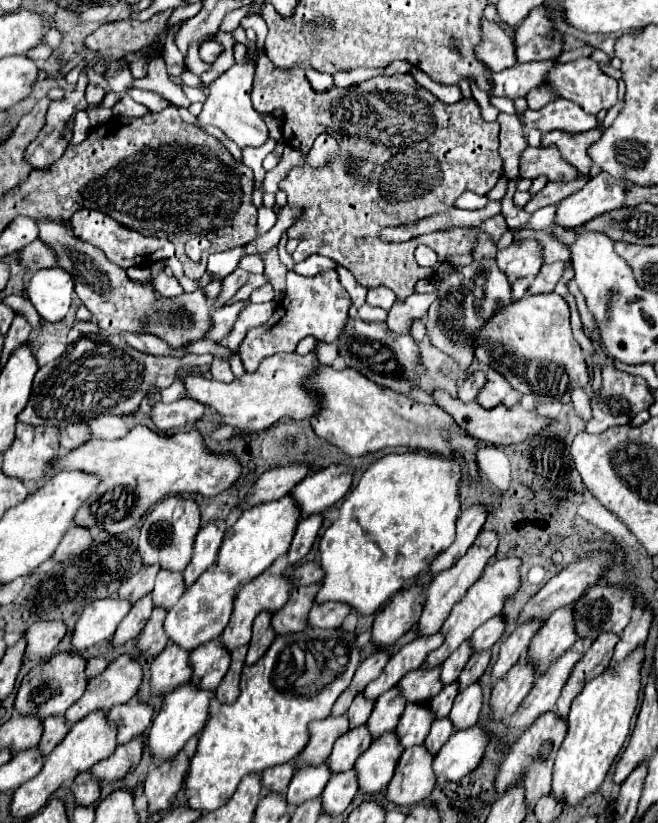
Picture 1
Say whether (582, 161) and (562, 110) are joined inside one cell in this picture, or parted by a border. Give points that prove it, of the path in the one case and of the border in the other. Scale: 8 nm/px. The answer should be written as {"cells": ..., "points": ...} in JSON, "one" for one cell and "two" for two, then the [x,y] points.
{"cells":"two","points":[[543,135],[552,130],[563,130],[572,134],[579,134],[580,132],[587,132],[598,127]]}

